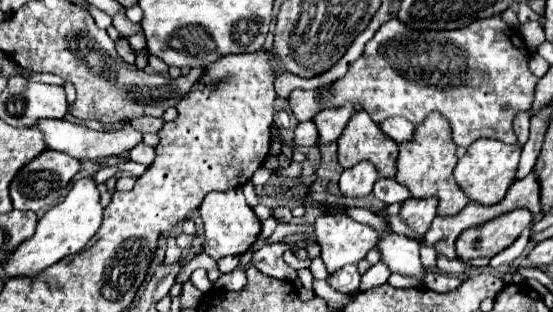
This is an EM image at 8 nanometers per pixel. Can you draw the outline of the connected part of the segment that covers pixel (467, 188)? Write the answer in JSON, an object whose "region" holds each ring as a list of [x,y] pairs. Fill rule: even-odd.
{"region":[[[482,138],[482,140],[476,140],[474,144],[470,144],[466,156],[458,160],[458,164],[454,168],[454,178],[470,200],[484,204],[484,206],[494,206],[504,200],[508,188],[514,184],[518,160],[520,160],[518,146],[510,146],[500,140]]]}

